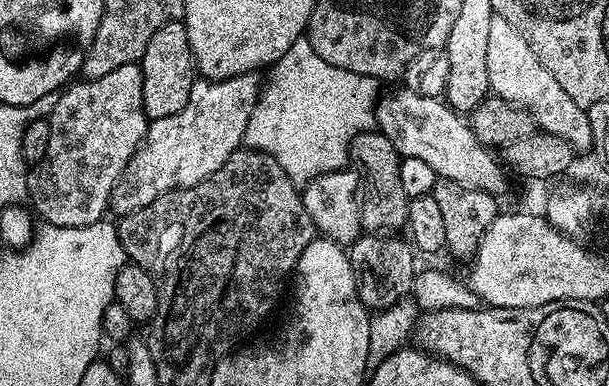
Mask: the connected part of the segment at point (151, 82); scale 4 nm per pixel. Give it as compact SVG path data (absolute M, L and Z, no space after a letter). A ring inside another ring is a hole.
M184 21L168 22L147 40L140 63L143 72L143 108L145 117L152 120L163 116L175 116L187 108L187 96L195 81L195 67L191 44L187 40L187 28Z

